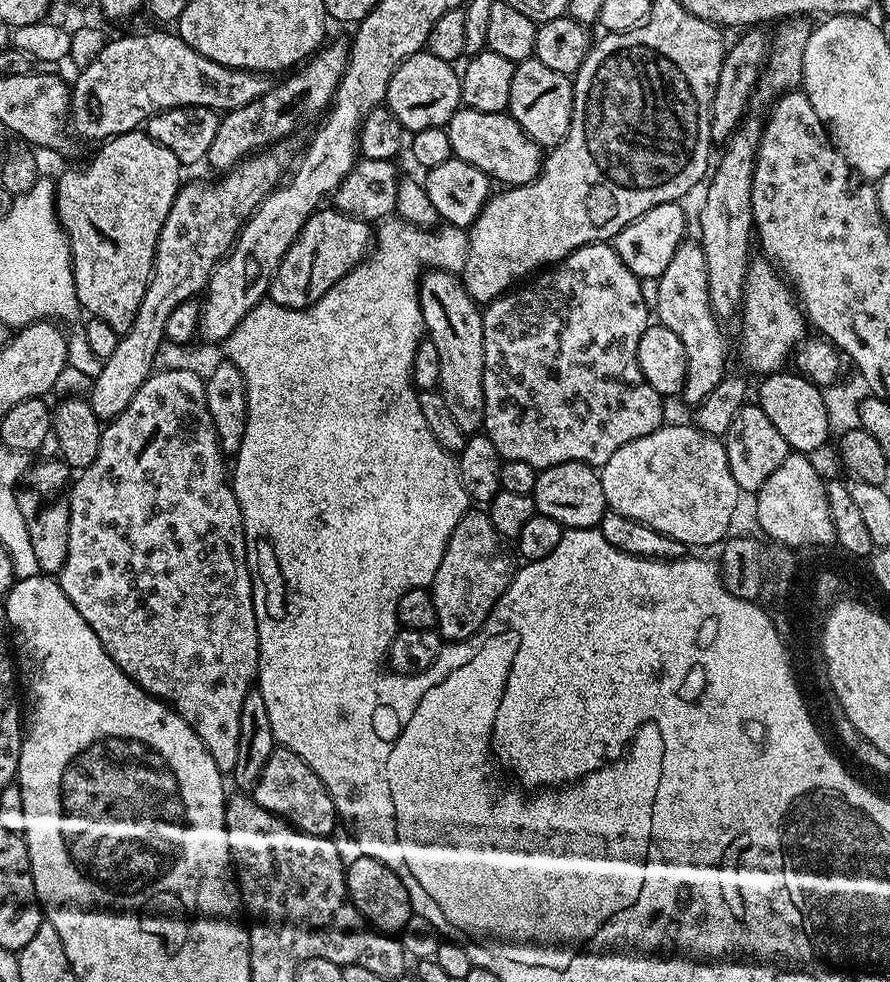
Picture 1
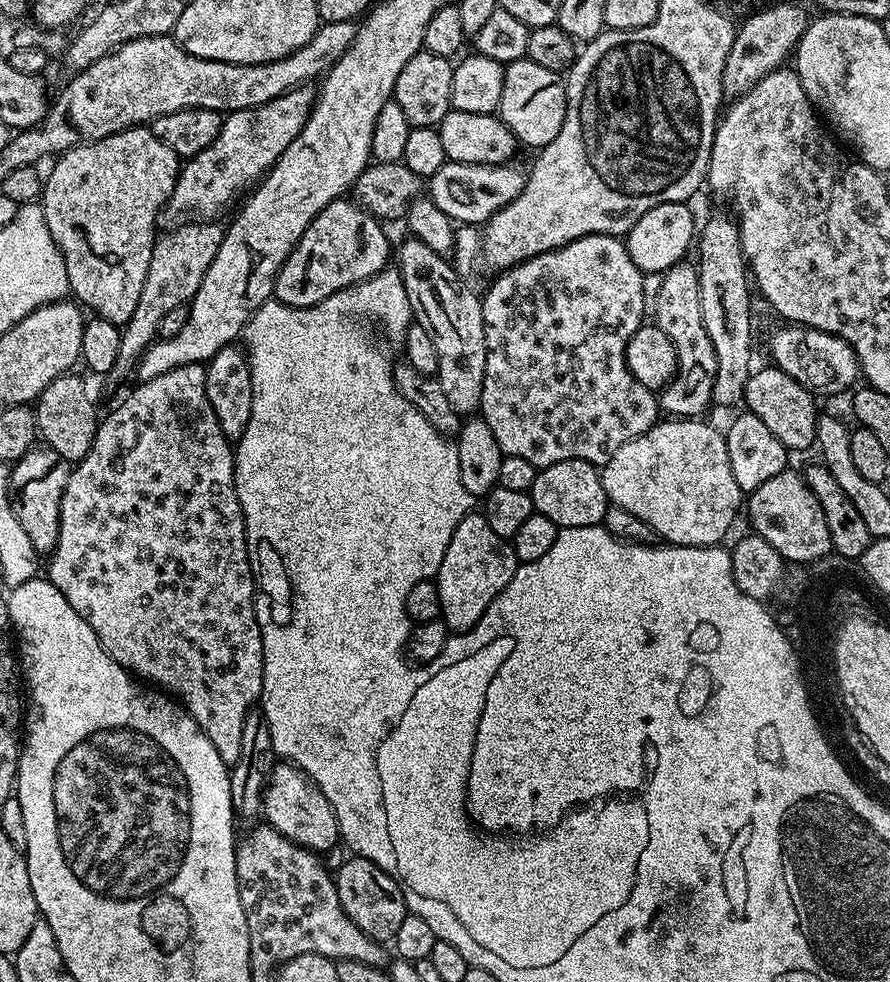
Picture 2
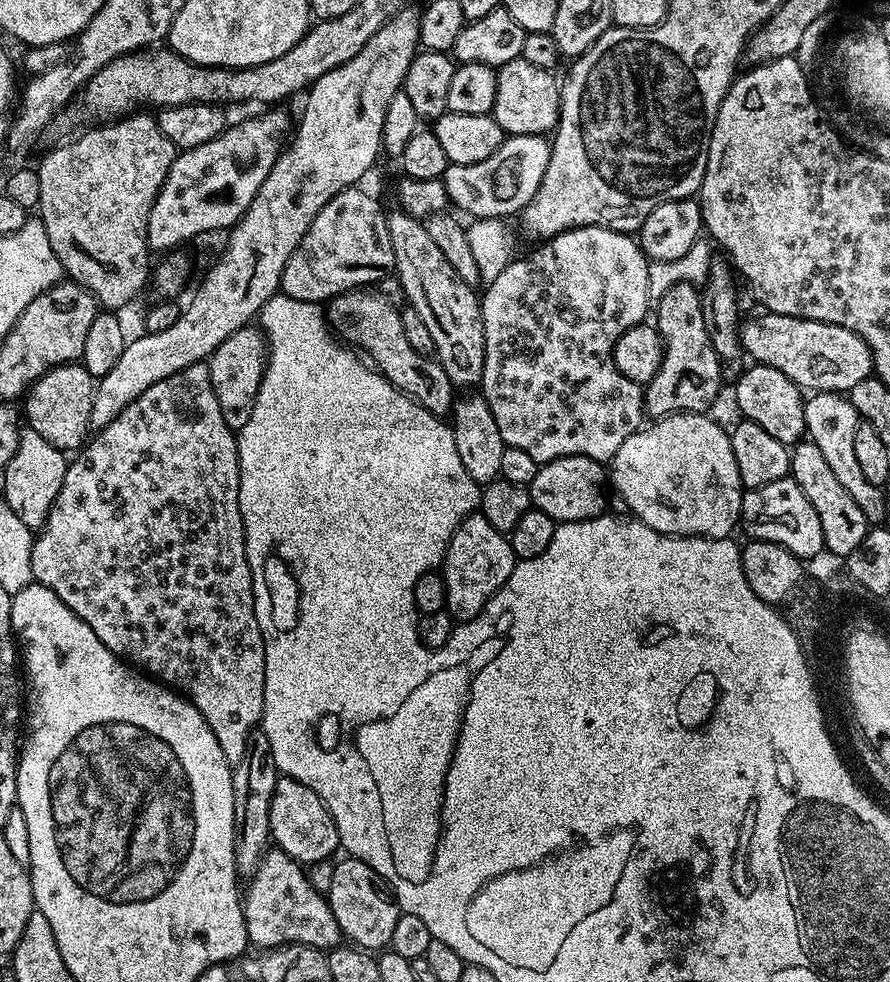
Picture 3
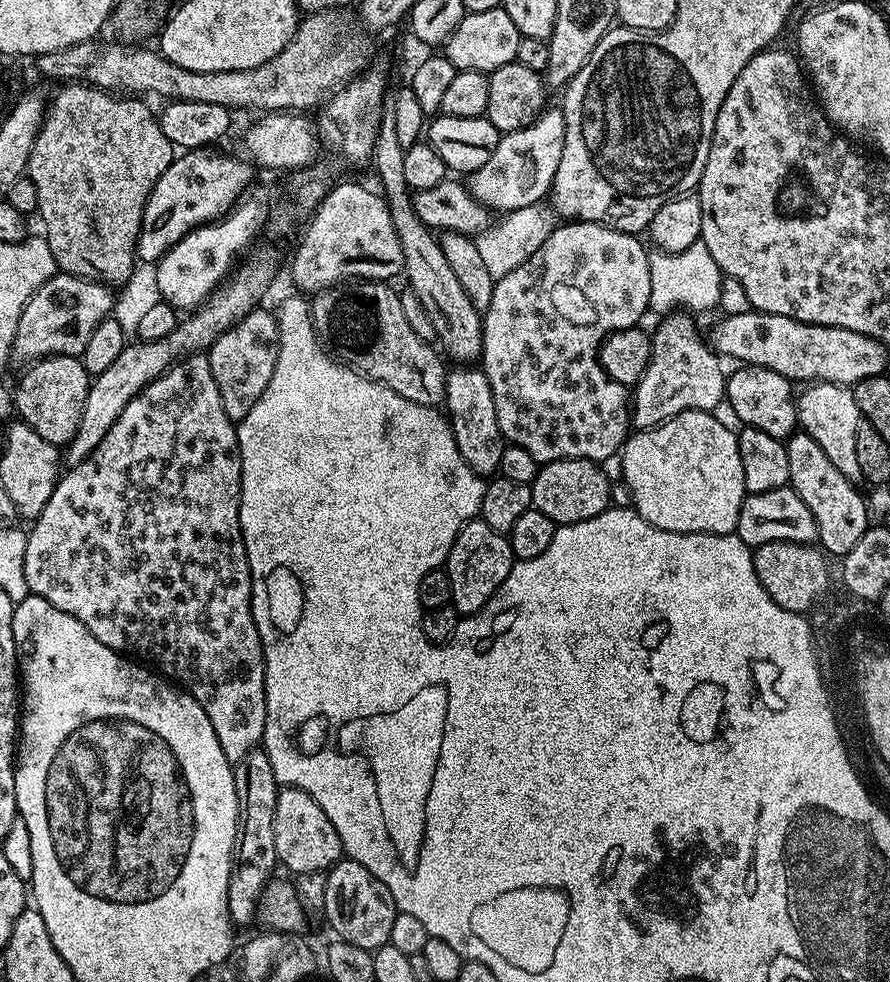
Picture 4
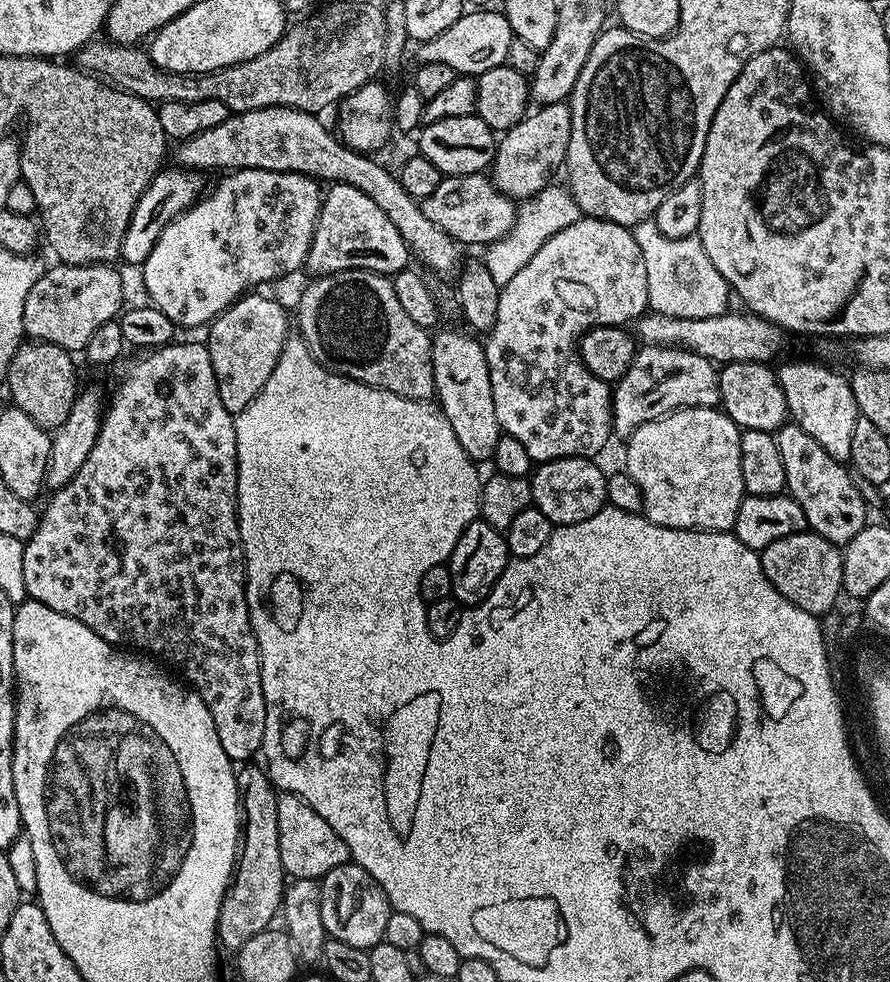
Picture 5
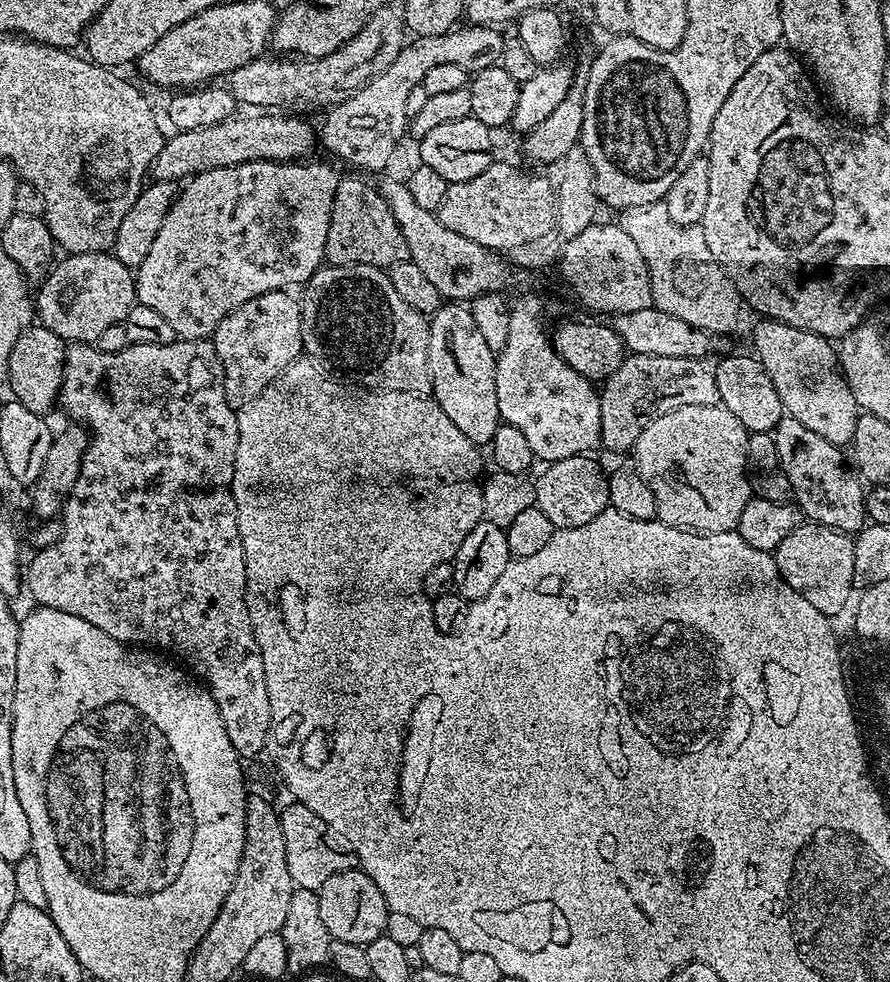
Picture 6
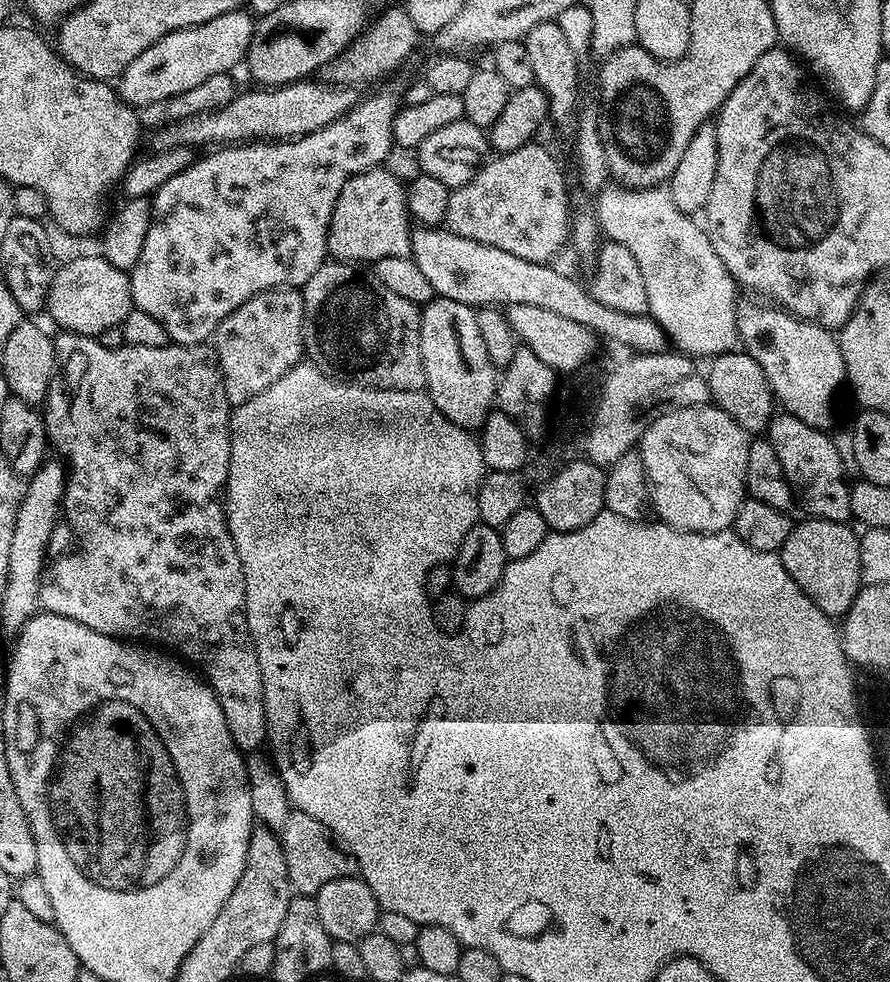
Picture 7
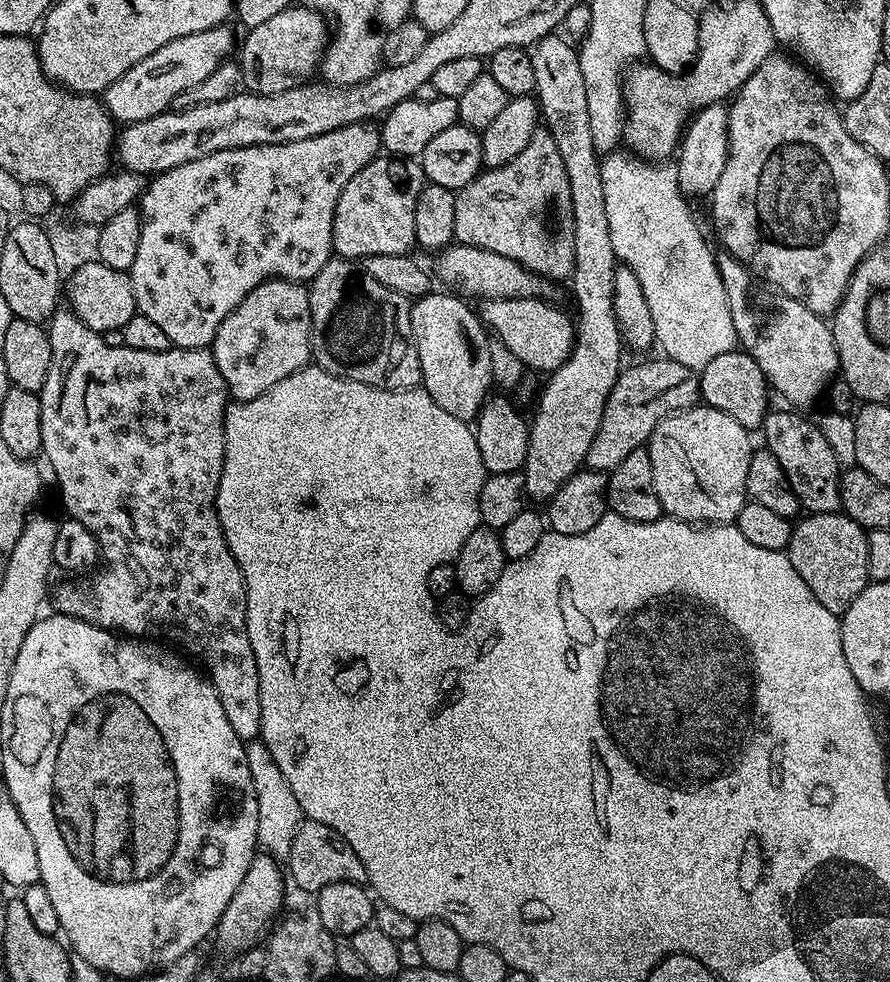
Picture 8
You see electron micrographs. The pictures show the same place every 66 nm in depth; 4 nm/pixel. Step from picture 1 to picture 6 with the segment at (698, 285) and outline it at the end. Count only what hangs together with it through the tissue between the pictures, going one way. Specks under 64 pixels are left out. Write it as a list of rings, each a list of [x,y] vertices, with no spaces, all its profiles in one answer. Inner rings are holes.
[[[658,354],[625,355],[622,366],[618,366],[618,370],[614,370],[614,374],[610,374],[599,389],[602,410],[601,445],[612,452],[627,453],[636,445],[638,434],[642,434],[642,430],[650,422],[654,422],[654,418],[662,418],[662,414],[670,414],[670,410],[678,410],[678,406],[719,404],[715,371],[706,365],[704,360],[694,358],[662,358]]]

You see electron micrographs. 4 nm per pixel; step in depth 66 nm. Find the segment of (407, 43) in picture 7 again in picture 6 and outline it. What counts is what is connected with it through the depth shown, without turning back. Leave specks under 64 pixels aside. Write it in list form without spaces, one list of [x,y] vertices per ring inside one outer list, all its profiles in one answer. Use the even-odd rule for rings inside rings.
[[[389,6],[378,10],[368,19],[366,26],[350,38],[334,54],[326,54],[317,60],[303,58],[276,58],[280,60],[251,60],[246,66],[229,72],[226,77],[228,92],[236,99],[237,105],[249,104],[252,110],[284,110],[287,104],[339,104],[347,96],[352,96],[370,78],[374,78],[398,54],[406,43],[404,17],[395,7]]]

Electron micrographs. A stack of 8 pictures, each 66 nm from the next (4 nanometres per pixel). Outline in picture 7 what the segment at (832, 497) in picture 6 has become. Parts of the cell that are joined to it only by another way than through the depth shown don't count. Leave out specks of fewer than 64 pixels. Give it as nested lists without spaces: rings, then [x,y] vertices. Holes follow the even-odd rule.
[[[787,414],[773,415],[766,429],[766,439],[774,446],[778,462],[782,462],[782,474],[790,482],[795,503],[801,504],[809,517],[843,524],[852,520],[850,480],[844,477],[840,448],[828,435],[825,429],[806,426],[802,418]]]

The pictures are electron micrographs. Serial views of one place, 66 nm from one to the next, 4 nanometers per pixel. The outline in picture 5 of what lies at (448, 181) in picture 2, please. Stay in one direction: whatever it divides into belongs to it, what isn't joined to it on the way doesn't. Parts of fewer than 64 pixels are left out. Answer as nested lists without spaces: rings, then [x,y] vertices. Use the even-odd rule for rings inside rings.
[[[567,103],[542,104],[503,133],[496,146],[496,157],[490,165],[490,179],[496,189],[519,202],[547,188],[555,177],[552,175],[556,167],[559,164],[561,167],[568,159],[571,125],[572,109]]]

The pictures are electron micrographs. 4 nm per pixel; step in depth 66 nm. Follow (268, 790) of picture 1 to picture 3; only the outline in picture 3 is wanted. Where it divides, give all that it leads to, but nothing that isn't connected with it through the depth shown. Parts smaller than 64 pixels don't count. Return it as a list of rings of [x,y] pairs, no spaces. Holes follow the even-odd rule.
[[[280,776],[274,786],[274,798],[270,802],[270,830],[271,843],[301,866],[332,860],[340,848],[338,826],[334,826],[334,818],[330,810],[326,810],[322,798],[318,798],[310,786],[302,786],[302,782],[289,776]]]

